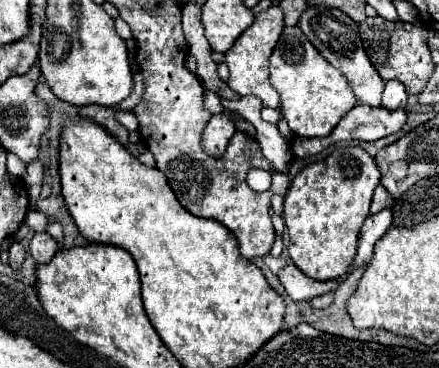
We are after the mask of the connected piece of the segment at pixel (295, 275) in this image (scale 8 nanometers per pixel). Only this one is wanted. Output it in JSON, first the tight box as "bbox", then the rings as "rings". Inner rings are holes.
{"bbox":[279,264,341,300],"rings":[[[287,264],[279,272],[279,280],[285,286],[285,292],[289,294],[291,300],[311,300],[315,296],[333,292],[341,282],[341,280],[327,280],[327,282],[313,280],[313,278],[305,276],[295,264]]]}

